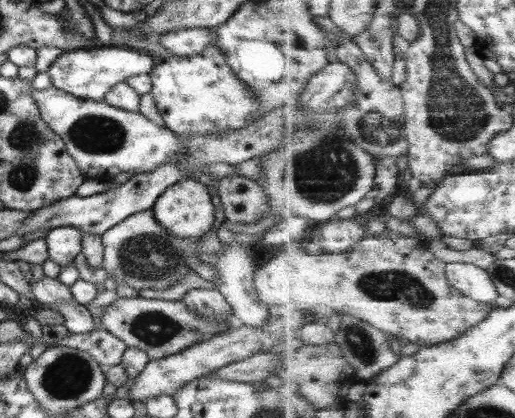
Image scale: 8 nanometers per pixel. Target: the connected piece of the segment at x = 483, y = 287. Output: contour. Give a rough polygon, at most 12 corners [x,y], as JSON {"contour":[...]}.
{"contour":[[446,266],[449,282],[480,303],[495,302],[498,286],[487,269]]}

